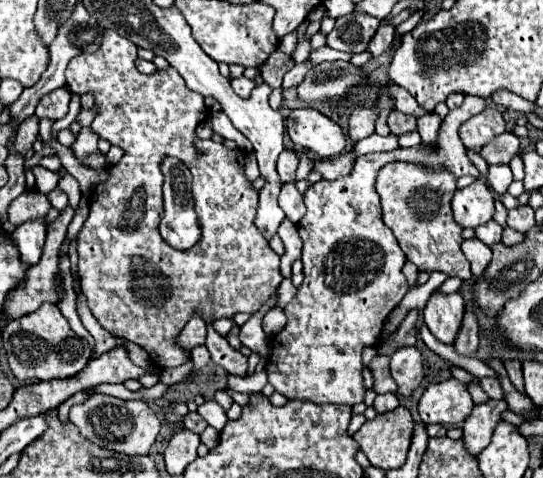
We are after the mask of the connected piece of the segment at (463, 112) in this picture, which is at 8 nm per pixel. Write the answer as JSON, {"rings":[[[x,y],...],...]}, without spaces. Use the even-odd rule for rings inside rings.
{"rings":[[[468,95],[458,109],[446,115],[434,145],[420,143],[408,149],[398,147],[386,153],[368,153],[356,161],[352,173],[334,181],[320,179],[308,187],[304,193],[306,215],[298,223],[298,233],[304,241],[304,281],[284,309],[288,323],[274,335],[272,345],[276,349],[268,361],[268,383],[278,393],[316,405],[356,405],[364,401],[362,351],[378,345],[386,317],[408,293],[408,283],[402,273],[406,257],[394,233],[382,221],[382,205],[374,189],[378,171],[386,163],[400,159],[426,165],[428,171],[444,169],[454,177],[480,177],[480,171],[468,159],[458,137],[458,127],[480,111],[484,111],[484,99]]]}

